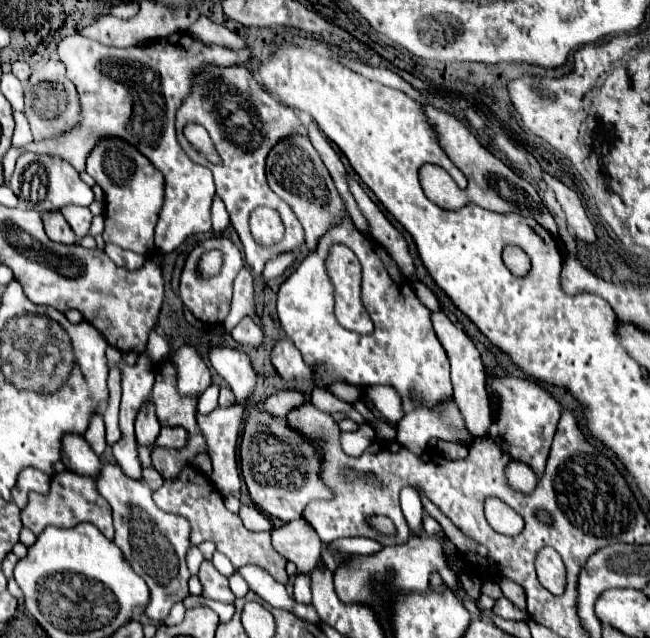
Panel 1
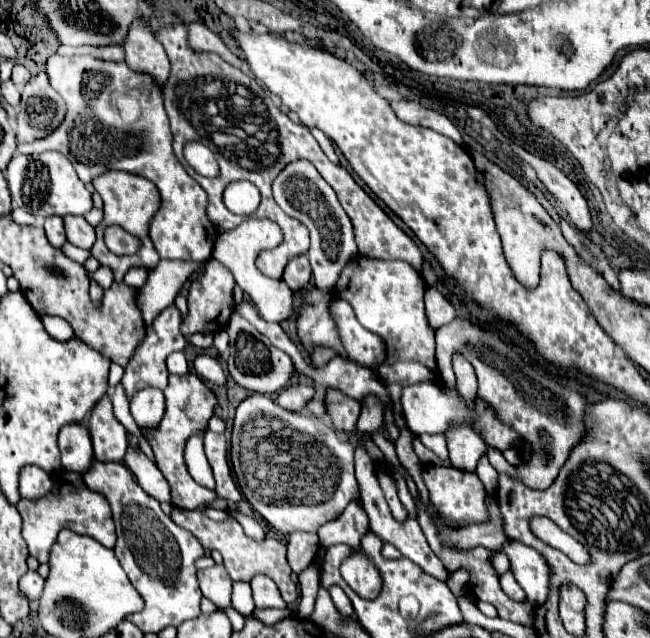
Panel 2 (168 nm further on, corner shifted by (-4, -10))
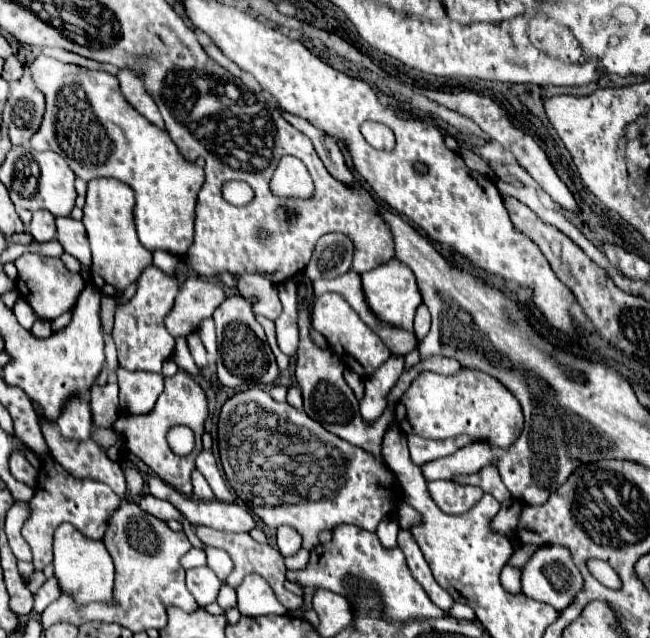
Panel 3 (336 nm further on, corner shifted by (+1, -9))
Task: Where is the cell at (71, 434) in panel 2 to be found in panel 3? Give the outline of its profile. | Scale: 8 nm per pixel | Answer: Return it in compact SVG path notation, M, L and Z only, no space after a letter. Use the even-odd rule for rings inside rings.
M73 397L65 407L61 417L57 419L57 427L63 437L85 441L91 437L93 421L91 421L91 409L89 401L81 397Z

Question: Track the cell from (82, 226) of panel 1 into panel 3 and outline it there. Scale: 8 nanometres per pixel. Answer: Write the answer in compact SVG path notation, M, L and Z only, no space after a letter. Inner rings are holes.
M57 217L57 241L63 245L65 253L71 253L83 263L81 275L85 281L89 281L91 251L89 251L89 241L85 237L85 227L81 225L81 221L75 221L73 217Z

